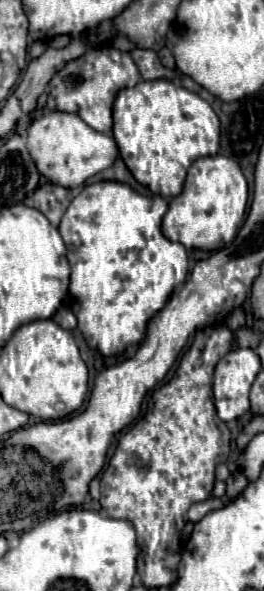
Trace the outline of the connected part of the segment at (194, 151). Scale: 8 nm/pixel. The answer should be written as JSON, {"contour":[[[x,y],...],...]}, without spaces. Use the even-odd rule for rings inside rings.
{"contour":[[[139,81],[131,89],[119,91],[112,108],[113,137],[119,153],[133,177],[161,197],[177,197],[189,165],[197,157],[219,151],[219,117],[207,101],[169,81]]]}

